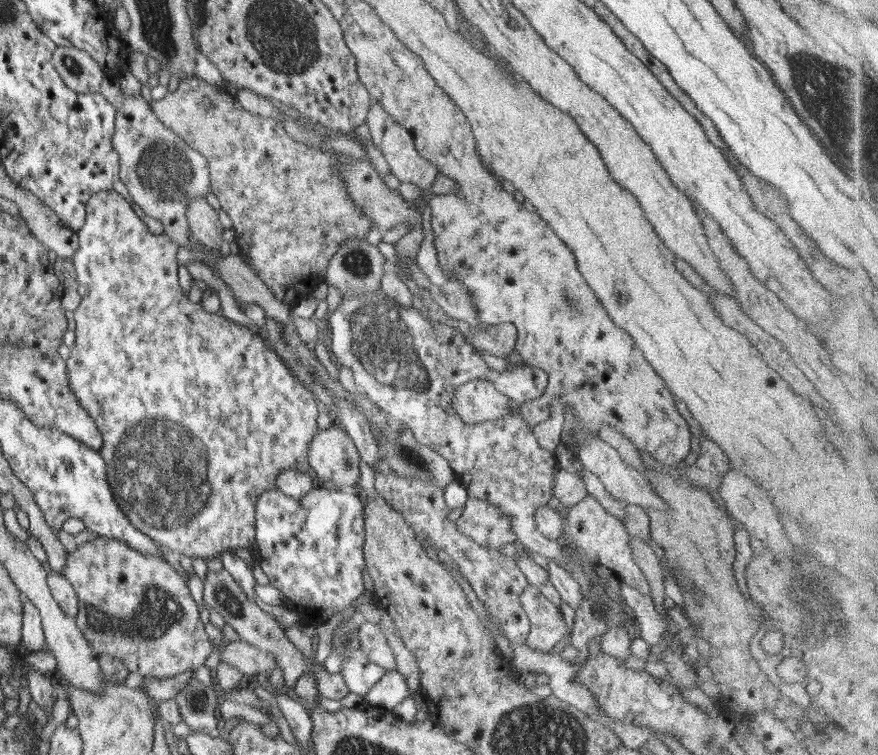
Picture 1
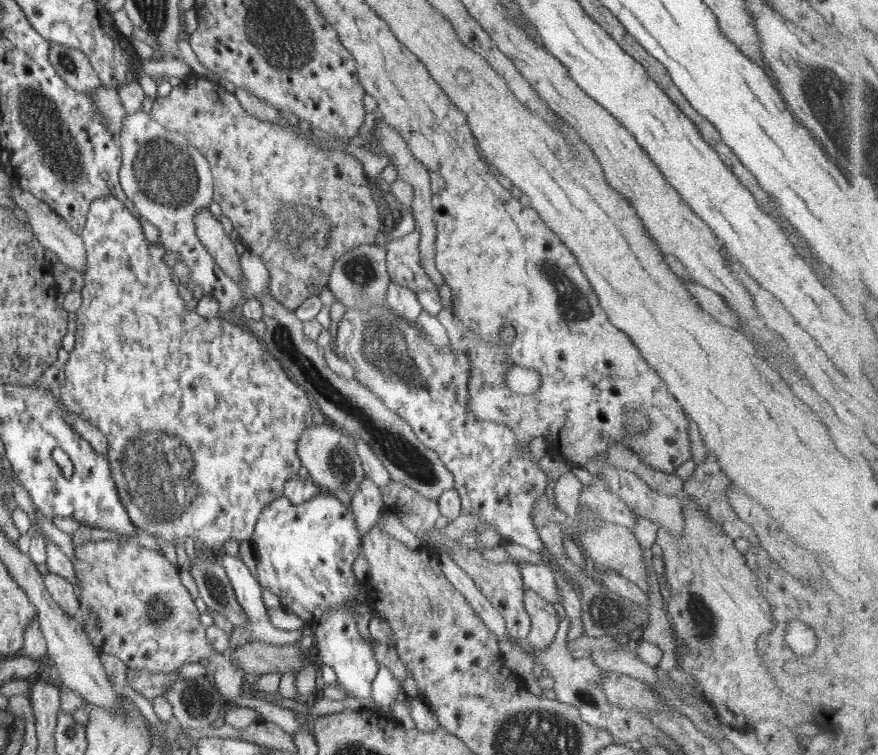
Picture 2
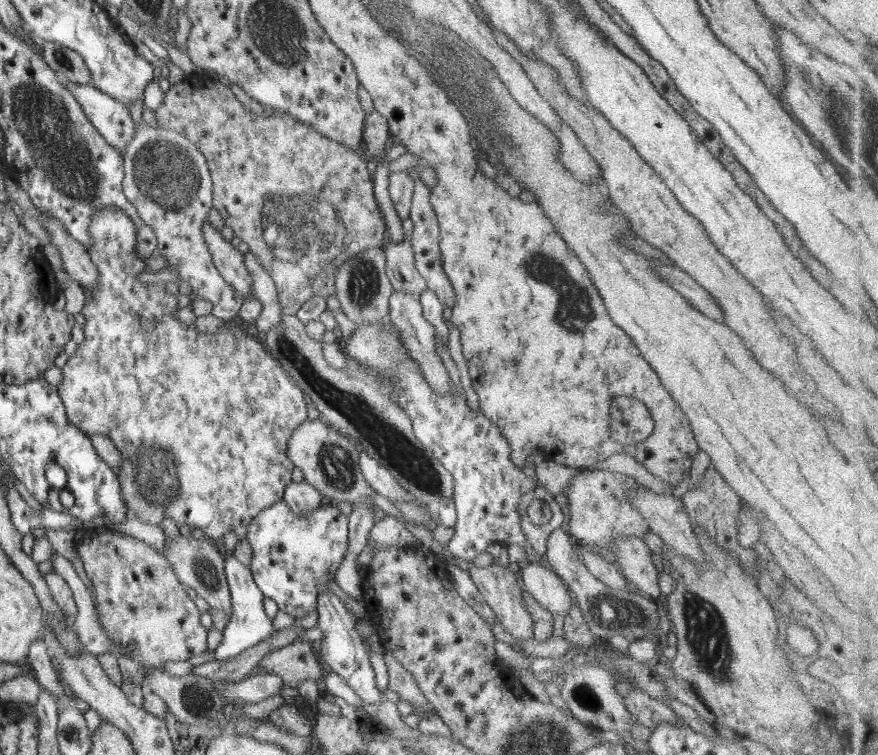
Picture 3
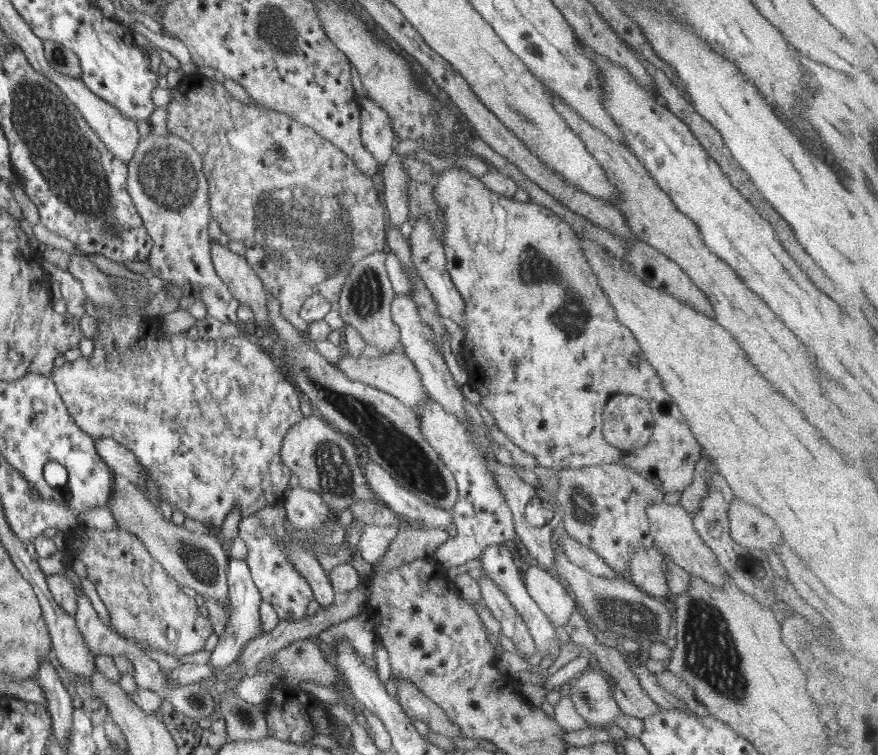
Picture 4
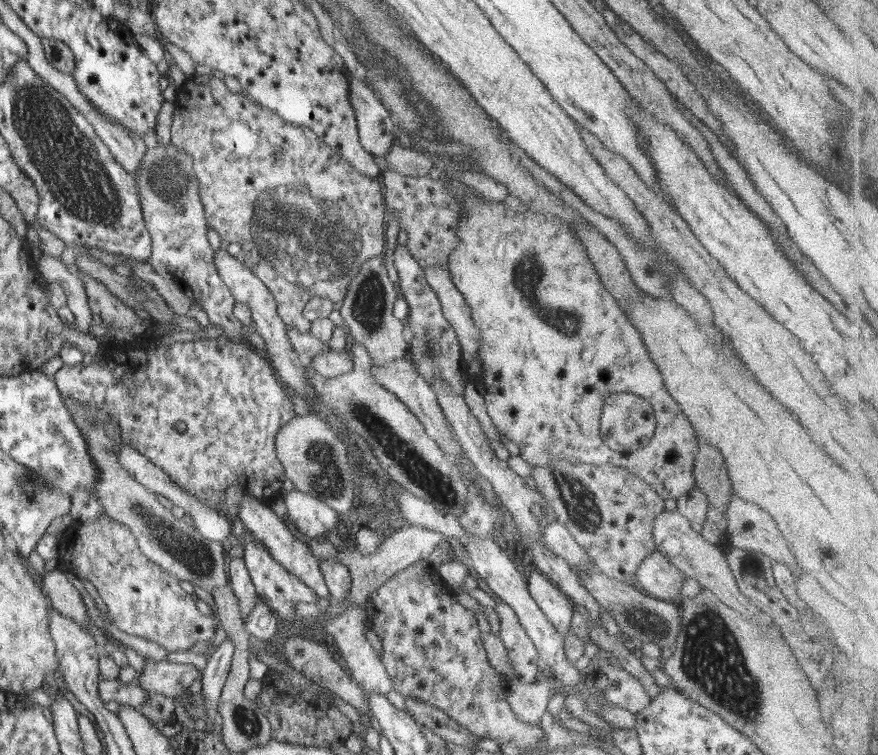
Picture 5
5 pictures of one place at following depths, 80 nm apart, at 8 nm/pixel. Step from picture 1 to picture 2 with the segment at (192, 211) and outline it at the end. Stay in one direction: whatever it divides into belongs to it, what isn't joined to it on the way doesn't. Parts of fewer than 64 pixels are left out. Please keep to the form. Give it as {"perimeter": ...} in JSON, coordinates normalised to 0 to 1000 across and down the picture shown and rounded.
{"perimeter":[[[237,274],[222,281],[223,313],[235,327],[248,352],[269,375],[278,363],[273,338],[267,330],[267,321],[255,309],[253,295],[245,289]]]}

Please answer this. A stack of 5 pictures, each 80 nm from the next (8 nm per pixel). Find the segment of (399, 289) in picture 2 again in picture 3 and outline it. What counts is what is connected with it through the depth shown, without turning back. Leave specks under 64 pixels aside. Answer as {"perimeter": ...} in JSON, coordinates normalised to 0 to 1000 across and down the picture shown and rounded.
{"perimeter":[[[446,385],[443,395],[443,416],[453,440],[457,442],[459,454],[464,458],[468,473],[477,482],[478,493],[483,498],[483,506],[497,518],[497,522],[510,525],[515,522],[515,506],[511,495],[503,481],[501,470],[497,468],[497,457],[494,446],[497,440],[494,433],[481,419],[481,404],[478,404],[477,393],[467,385]]]}

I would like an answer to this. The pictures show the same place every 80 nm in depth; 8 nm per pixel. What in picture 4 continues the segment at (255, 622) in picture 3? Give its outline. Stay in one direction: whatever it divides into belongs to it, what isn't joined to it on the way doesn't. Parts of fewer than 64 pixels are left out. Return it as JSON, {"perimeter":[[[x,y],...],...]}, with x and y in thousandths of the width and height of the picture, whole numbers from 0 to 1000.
{"perimeter":[[[261,740],[259,752],[259,772],[261,776],[261,804],[259,805],[259,828],[256,836],[249,842],[249,849],[239,869],[239,878],[253,887],[260,885],[262,879],[270,874],[271,865],[278,860],[278,856],[288,845],[300,840],[297,833],[296,801],[300,792],[290,775],[280,742]]]}

